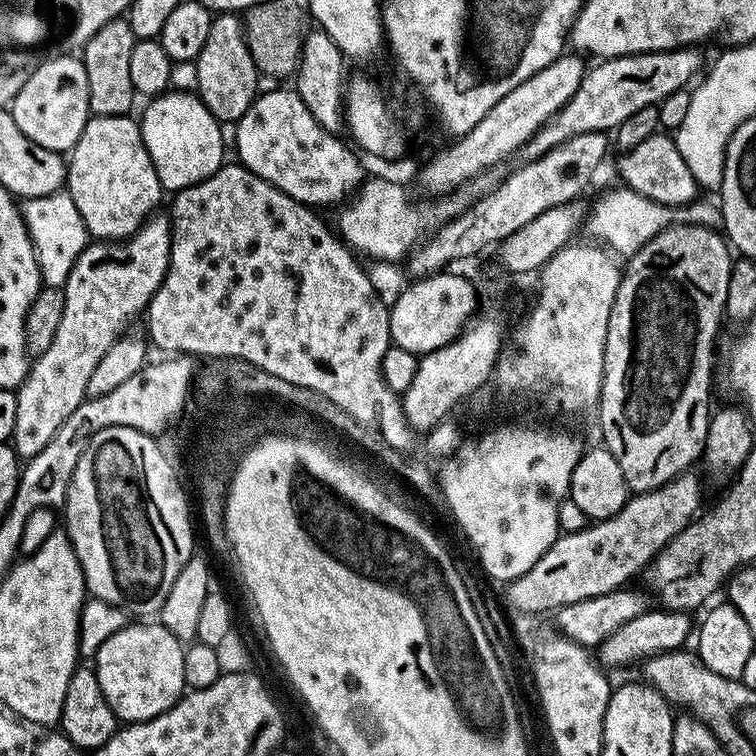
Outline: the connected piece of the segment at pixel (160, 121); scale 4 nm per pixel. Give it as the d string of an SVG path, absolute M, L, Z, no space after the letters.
M169 90L161 95L151 97L147 101L144 113L138 116L142 142L154 162L154 170L158 174L158 182L165 193L175 194L210 178L225 163L226 147L220 133L221 121L210 114L208 107L200 101L199 95L191 91Z

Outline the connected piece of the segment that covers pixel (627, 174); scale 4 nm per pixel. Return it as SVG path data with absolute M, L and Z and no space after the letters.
M657 134L646 138L646 142L634 146L619 158L621 160L617 162L616 168L624 179L621 181L631 192L675 209L687 206L697 199L698 185L694 174L690 174L690 168L683 161L682 154L678 154L678 146L671 135Z

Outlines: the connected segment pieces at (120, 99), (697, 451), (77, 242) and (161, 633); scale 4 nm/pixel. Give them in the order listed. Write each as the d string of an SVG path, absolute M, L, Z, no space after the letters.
M117 18L106 22L82 49L82 59L89 79L89 110L92 116L127 116L138 93L130 82L130 54L134 51L137 36L127 19Z
M674 222L669 228L663 228L657 236L650 238L623 265L620 285L614 298L614 306L610 310L610 322L606 330L606 346L604 347L604 373L602 374L602 390L598 405L600 416L600 436L603 447L614 454L618 467L622 470L622 478L628 483L628 491L632 494L653 492L663 484L669 484L676 477L685 475L692 463L699 461L704 455L704 443L708 433L710 407L708 399L712 396L712 350L716 346L716 330L720 320L725 319L726 290L730 286L730 270L734 256L730 245L717 229L698 226L687 222Z
M61 190L42 198L24 200L22 211L24 224L28 227L36 251L36 261L40 264L43 283L49 288L63 288L70 278L70 270L74 270L74 262L90 243L82 214L78 214L78 206L74 206L74 198L70 198L67 191Z
M158 622L129 623L122 630L118 630L118 634L110 634L110 638L102 642L94 657L94 667L98 686L102 686L102 694L106 694L106 702L110 702L117 718L124 722L153 720L167 712L181 696L185 695L184 649L182 641Z

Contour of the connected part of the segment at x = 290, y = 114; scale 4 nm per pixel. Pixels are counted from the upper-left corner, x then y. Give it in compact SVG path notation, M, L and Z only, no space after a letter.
M294 90L261 91L250 110L235 123L237 144L234 152L240 155L237 156L239 163L300 204L339 205L347 201L365 179L361 157L351 147L348 149L337 133L322 127Z

